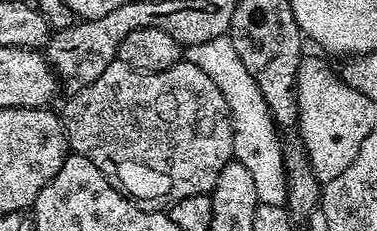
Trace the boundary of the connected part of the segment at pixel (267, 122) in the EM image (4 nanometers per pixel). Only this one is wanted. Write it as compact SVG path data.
M223 36L216 40L208 40L204 44L185 47L184 58L185 61L196 64L196 68L200 68L205 72L208 80L212 80L212 84L216 84L216 88L220 88L220 92L230 109L230 119L232 120L232 128L234 129L234 158L240 164L244 164L244 168L248 168L248 173L252 175L252 180L256 183L258 201L264 204L285 203L286 165L282 163L284 146L278 143L280 134L276 129L273 116L270 115L268 104L264 100L264 96L260 94L260 88L256 84L256 80L252 80L248 68L244 68L244 64L240 60L240 56L236 56L236 48L232 44L230 37Z

